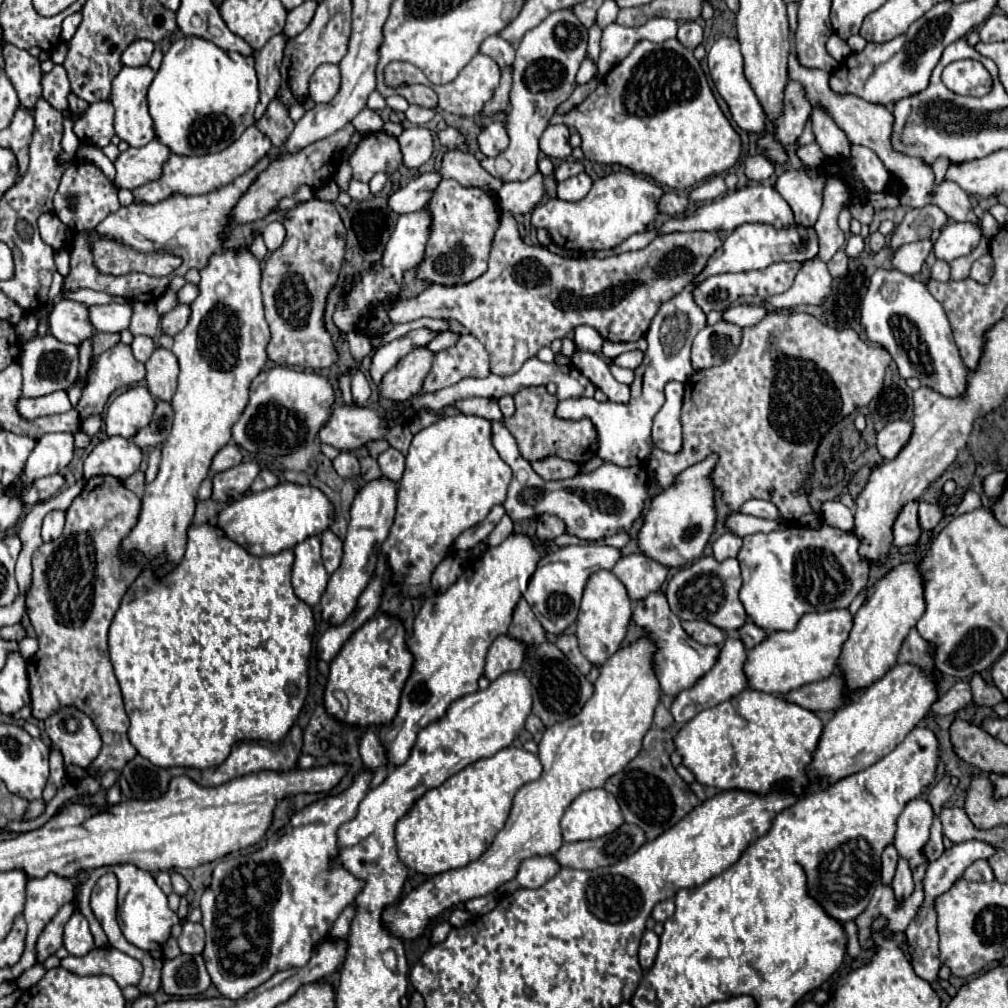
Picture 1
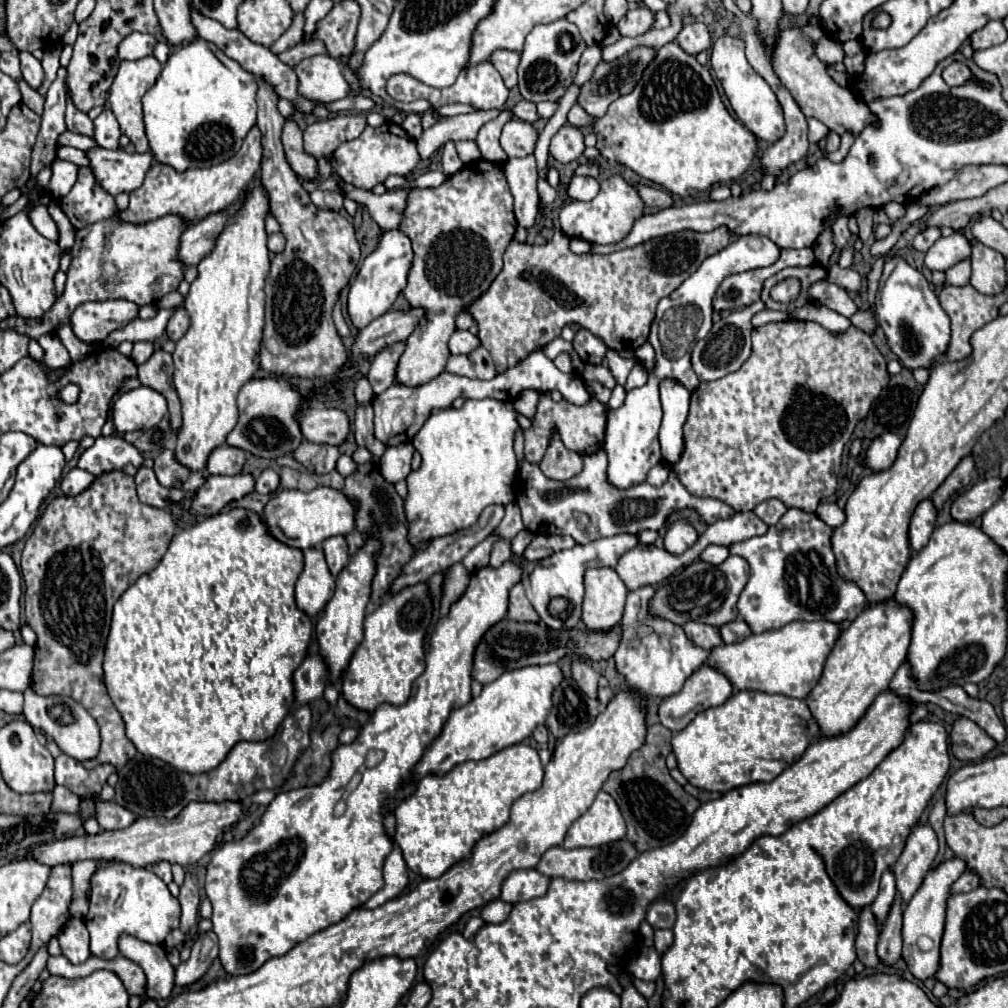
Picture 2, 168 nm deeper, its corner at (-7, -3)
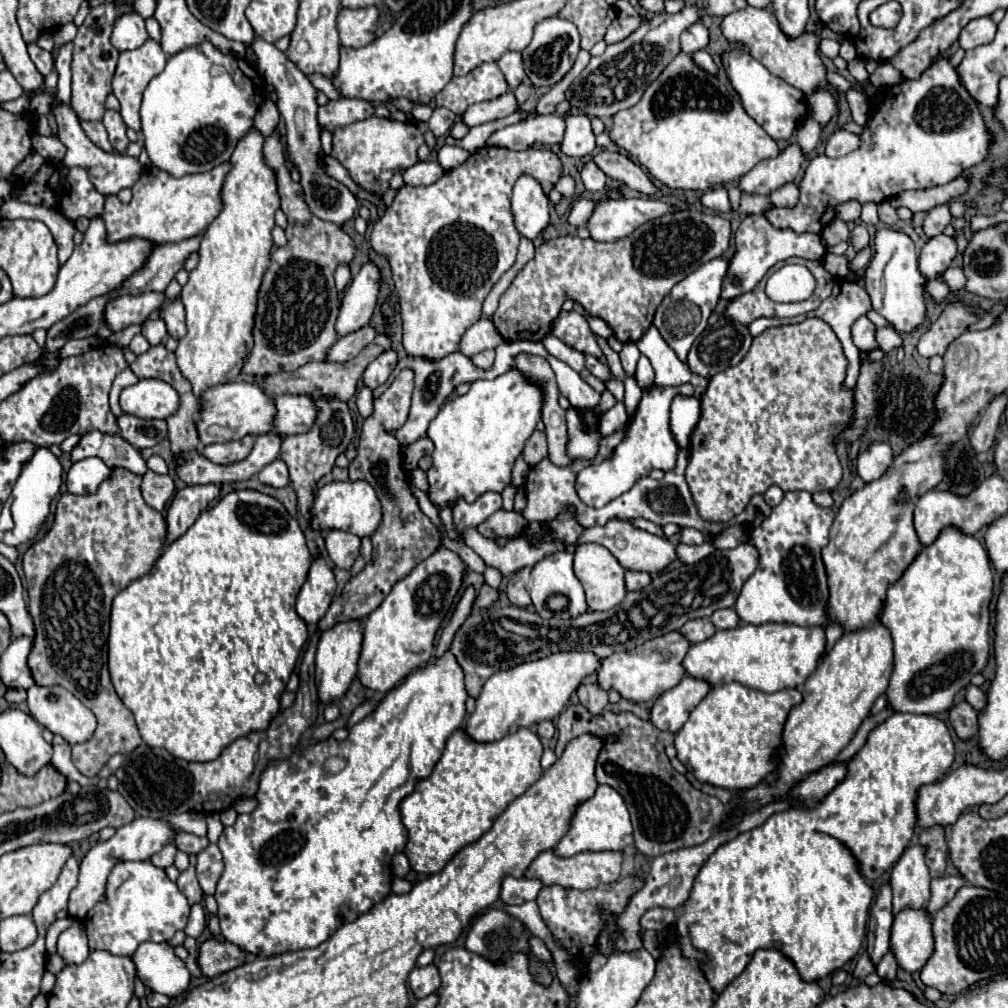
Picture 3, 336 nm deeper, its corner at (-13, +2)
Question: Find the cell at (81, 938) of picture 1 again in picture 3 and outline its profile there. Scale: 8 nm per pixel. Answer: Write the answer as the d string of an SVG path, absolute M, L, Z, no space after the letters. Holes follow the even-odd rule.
M76 921L70 929L66 929L64 933L60 933L58 943L56 943L56 949L58 949L58 955L66 963L80 965L90 955L84 925L80 921Z

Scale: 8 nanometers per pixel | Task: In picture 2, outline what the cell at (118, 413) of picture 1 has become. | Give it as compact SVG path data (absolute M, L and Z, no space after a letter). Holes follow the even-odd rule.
M140 386L116 398L112 406L114 428L120 434L154 428L166 412L166 398L148 386Z

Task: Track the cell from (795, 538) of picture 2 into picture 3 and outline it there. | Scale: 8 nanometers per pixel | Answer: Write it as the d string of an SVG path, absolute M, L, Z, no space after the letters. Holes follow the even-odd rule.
M788 491L760 527L752 529L750 543L760 551L760 567L744 583L734 605L742 623L826 625L828 581L820 551L828 543L832 521L834 511L818 507L808 491Z

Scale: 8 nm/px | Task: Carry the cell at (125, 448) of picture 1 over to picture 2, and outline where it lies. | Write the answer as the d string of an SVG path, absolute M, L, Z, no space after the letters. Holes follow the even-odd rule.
M100 436L96 438L94 446L80 456L78 468L94 476L100 476L110 470L122 470L124 474L134 476L142 462L144 458L138 448L134 448L122 436Z

